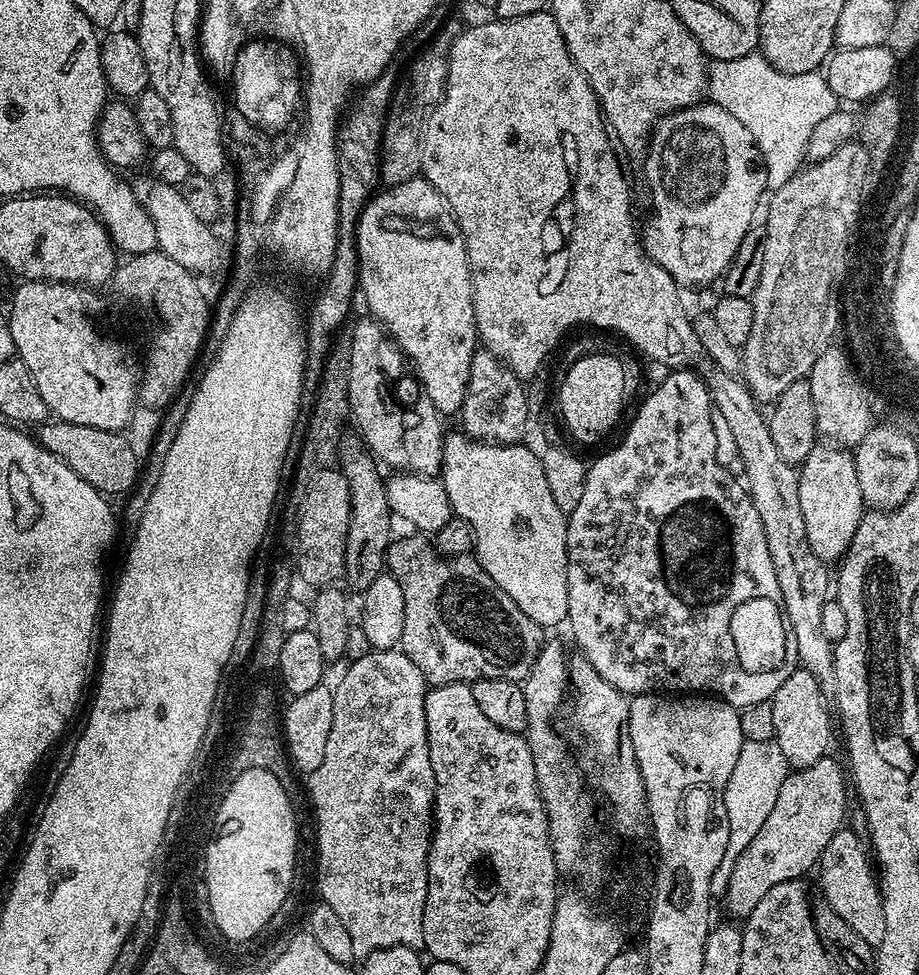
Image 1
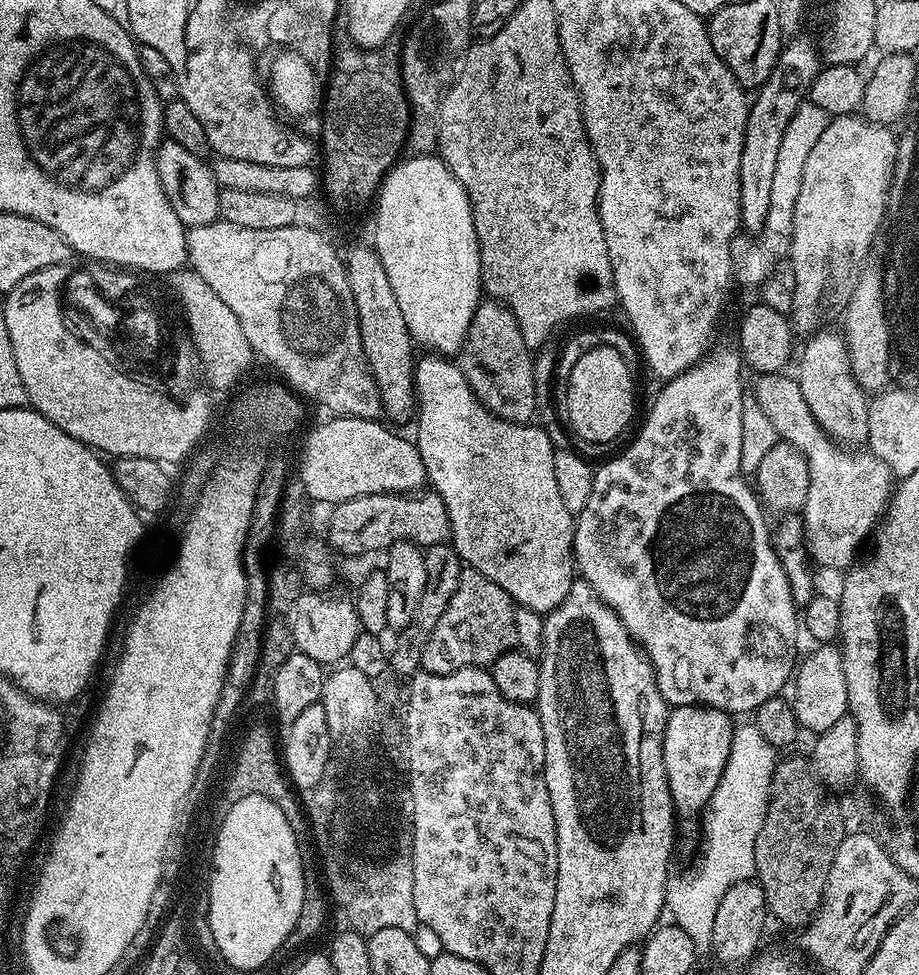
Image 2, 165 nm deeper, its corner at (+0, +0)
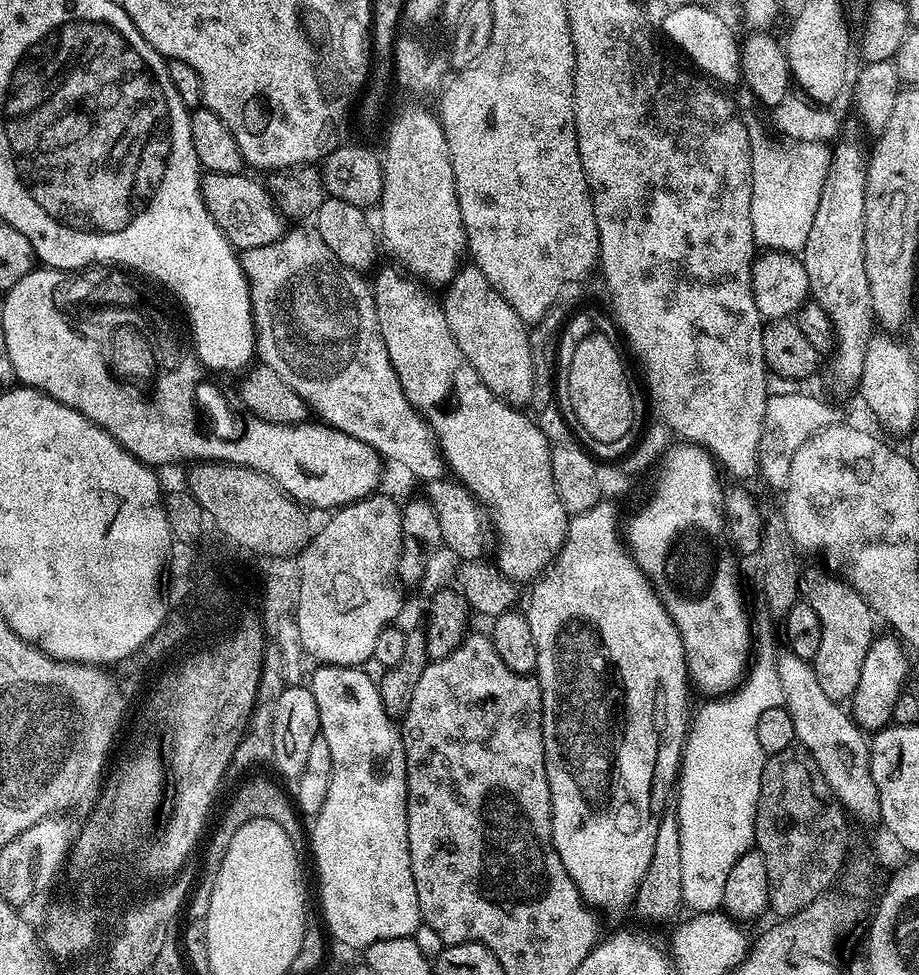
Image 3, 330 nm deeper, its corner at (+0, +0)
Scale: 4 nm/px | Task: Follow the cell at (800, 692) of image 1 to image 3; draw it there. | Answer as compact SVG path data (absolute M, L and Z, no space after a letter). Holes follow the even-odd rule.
M832 574L825 577L825 580L818 581L809 592L808 589L806 592L806 603L814 606L814 614L818 614L818 622L822 622L822 642L818 646L814 667L818 683L822 685L826 698L844 702L854 694L858 686L858 677L862 675L862 662L866 662L866 650L870 650L874 639L874 631L872 632L874 613L872 607L862 598L862 594L858 594L858 590L854 590L845 580Z

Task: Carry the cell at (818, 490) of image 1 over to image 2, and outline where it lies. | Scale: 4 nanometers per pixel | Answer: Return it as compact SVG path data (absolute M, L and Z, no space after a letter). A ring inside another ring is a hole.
M817 331L805 339L808 341L801 352L799 349L800 365L794 371L794 379L800 383L802 398L825 436L840 446L860 446L868 438L869 397L861 391L850 370L848 347L844 345L843 335L839 331L824 331Z

